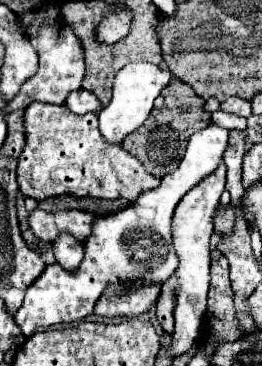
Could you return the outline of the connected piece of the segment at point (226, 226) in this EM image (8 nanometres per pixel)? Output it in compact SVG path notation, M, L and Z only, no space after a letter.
M229 206L225 212L215 214L215 232L221 232L223 238L227 238L233 232L233 224L237 220L237 208Z

